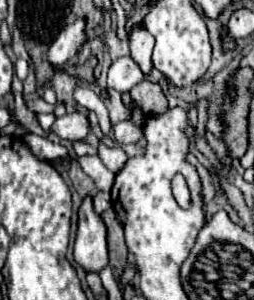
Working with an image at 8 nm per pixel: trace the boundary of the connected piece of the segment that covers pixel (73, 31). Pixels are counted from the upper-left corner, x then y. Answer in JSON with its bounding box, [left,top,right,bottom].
[47,20,87,68]

